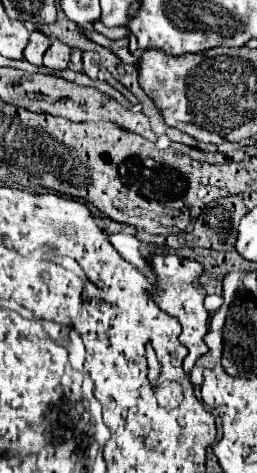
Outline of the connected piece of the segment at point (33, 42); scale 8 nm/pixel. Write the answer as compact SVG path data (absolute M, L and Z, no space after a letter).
M32 27L30 41L28 41L26 49L24 49L24 59L30 61L30 63L34 63L34 65L40 65L42 63L42 55L44 55L44 51L48 47L50 47L50 37L44 35L40 29Z

